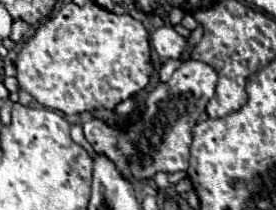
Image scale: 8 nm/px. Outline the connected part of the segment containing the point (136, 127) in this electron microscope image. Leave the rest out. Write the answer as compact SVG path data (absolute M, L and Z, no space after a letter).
M189 58L181 64L181 68L177 68L173 72L169 82L159 82L147 94L141 118L133 118L133 120L129 118L123 126L109 126L107 122L103 122L99 118L91 118L89 122L83 124L85 138L93 146L95 154L105 154L105 158L109 158L117 166L119 174L129 182L149 180L157 172L173 174L173 172L179 172L179 170L187 170L187 166L189 166L189 146L191 146L191 128L195 126L197 118L205 110L209 98L215 94L215 86L217 86L215 70L205 62L197 62L197 60Z

